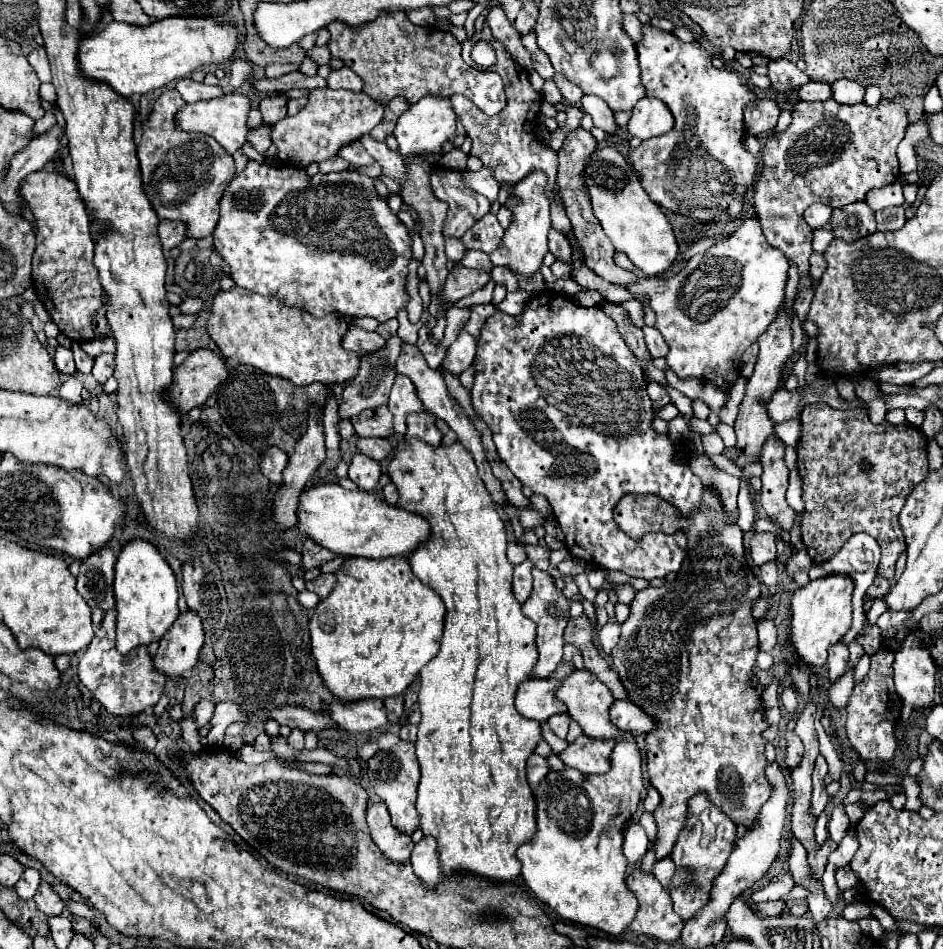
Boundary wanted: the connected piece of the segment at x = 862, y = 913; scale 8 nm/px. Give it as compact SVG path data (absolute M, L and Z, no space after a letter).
M849 903L847 907L843 909L843 917L849 919L849 921L857 921L868 917L871 914L870 908L865 903Z

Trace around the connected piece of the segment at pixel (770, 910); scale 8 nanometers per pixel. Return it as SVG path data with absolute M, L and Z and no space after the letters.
M777 899L777 901L769 901L769 903L759 903L757 905L757 913L761 917L779 917L779 915L783 915L785 907L787 907L787 903Z

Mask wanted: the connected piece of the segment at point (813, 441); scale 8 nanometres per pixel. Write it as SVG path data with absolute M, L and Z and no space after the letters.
M811 403L801 411L801 439L797 443L797 469L803 479L805 511L801 515L801 537L807 555L821 565L855 533L869 533L881 543L877 575L893 579L895 561L905 551L899 529L899 511L913 485L927 473L927 437L909 423L871 423L867 409L837 411L827 403Z

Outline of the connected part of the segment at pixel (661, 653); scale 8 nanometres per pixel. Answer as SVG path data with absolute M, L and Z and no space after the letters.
M705 489L705 509L701 509L701 513L695 513L693 517L685 519L685 517L677 517L677 509L673 509L673 505L669 505L667 501L663 501L661 497L653 497L653 495L623 495L615 507L615 523L619 525L619 529L623 529L629 537L633 539L641 539L647 533L653 531L661 531L661 533L675 533L677 529L685 529L687 537L689 537L689 557L685 559L683 569L677 573L675 581L667 581L661 587L647 587L643 591L637 591L635 599L631 601L631 615L627 617L625 623L621 623L621 639L619 643L613 647L611 651L611 661L615 671L619 673L629 697L633 699L633 703L637 703L641 709L645 709L651 717L657 717L659 727L653 733L647 733L645 737L645 749L647 749L647 771L649 771L649 779L651 785L659 791L661 795L661 803L655 809L655 823L657 823L657 843L655 843L655 853L659 857L667 857L681 833L681 829L685 827L685 817L689 811L689 799L695 797L697 793L705 793L707 799L717 805L719 809L723 809L727 813L727 817L731 817L731 821L735 821L735 825L743 825L747 831L751 827L755 827L757 819L759 819L759 809L763 807L763 803L767 801L767 797L773 793L773 785L767 781L765 777L765 765L767 759L763 755L763 745L765 741L761 739L761 731L767 729L765 721L763 721L763 701L757 695L757 691L749 685L749 677L753 675L753 667L757 661L757 651L759 651L759 643L757 643L757 619L751 615L751 607L753 601L759 599L761 595L761 583L753 577L751 567L745 561L745 547L743 547L743 533L737 525L725 525L723 523L723 509L721 503L717 499L715 493Z

